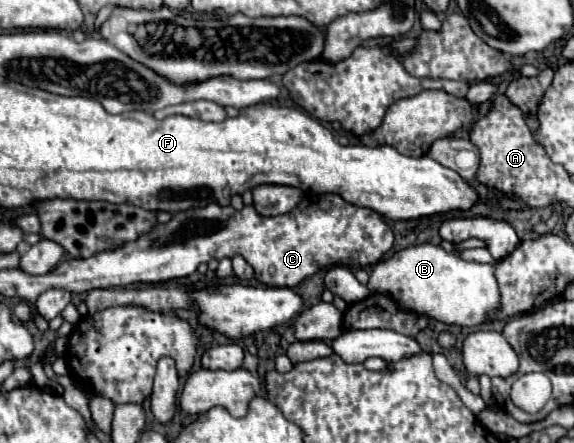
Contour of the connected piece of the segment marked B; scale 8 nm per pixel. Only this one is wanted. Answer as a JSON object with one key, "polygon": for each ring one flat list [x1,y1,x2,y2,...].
{"polygon":[[423,243,415,247,407,247,397,251,391,259,379,261,369,277,369,291,379,291,385,295,391,295,401,307,413,309,417,313,429,315,433,319,439,319,449,325,461,325,461,327,475,327,481,323,491,321,491,315,499,311,499,285,495,279,495,263,473,263,461,259,457,253,443,251,439,245]]}

